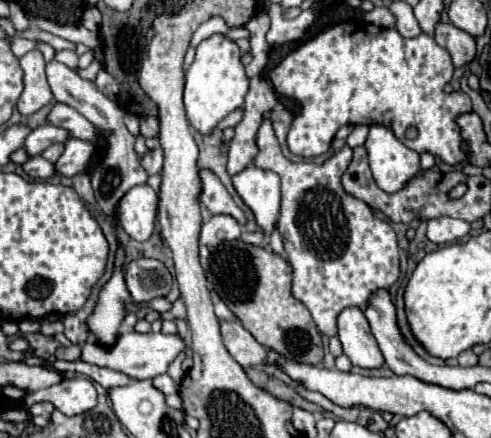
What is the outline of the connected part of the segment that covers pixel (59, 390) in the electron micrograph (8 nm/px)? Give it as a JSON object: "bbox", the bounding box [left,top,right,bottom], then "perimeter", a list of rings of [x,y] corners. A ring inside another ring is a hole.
{"bbox":[23,376,97,416],"perimeter":[[[75,376],[23,398],[27,408],[35,402],[53,402],[55,408],[65,416],[77,416],[97,406],[97,390],[89,378]]]}

